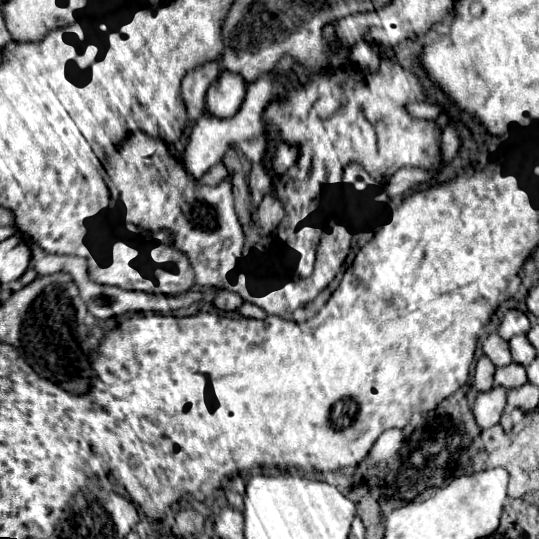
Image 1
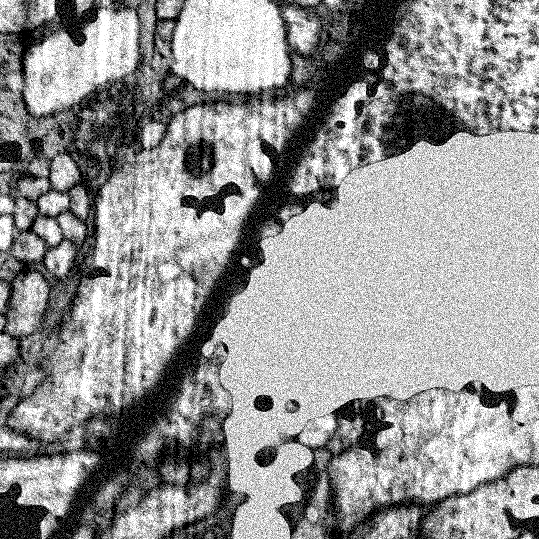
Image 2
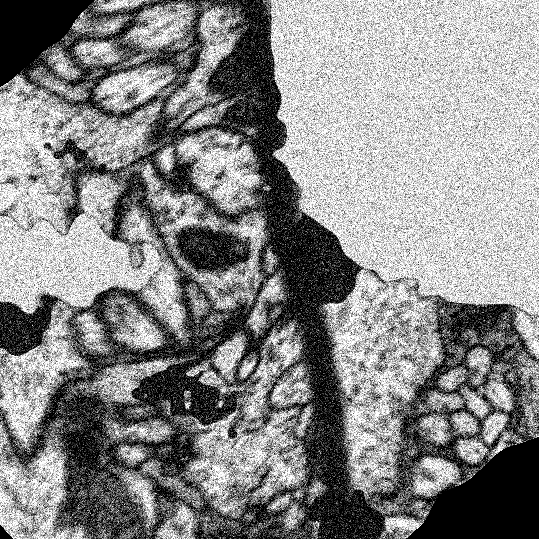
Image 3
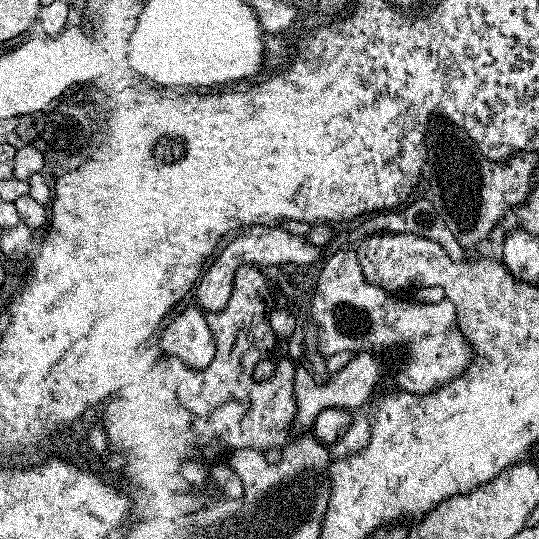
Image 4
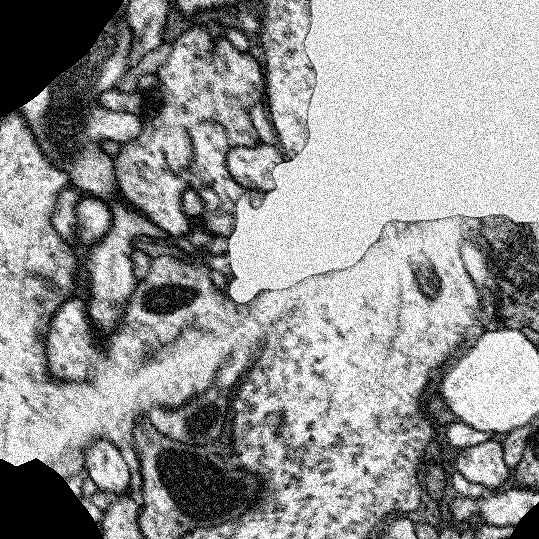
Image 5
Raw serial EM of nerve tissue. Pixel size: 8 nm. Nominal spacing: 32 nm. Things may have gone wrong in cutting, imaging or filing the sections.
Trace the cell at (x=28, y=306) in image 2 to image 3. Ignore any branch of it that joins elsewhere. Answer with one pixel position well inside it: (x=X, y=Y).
(x=432, y=473)

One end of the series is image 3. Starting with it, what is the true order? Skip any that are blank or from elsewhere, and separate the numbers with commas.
3, 5, 4, 1, 2

